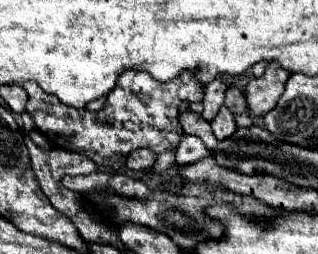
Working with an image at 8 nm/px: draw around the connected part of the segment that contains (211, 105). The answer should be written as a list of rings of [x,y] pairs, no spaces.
[[[214,80],[206,86],[206,92],[204,92],[204,112],[202,112],[202,118],[212,122],[214,116],[218,114],[220,106],[224,104],[224,92],[226,92],[226,84],[220,82],[220,80]]]

